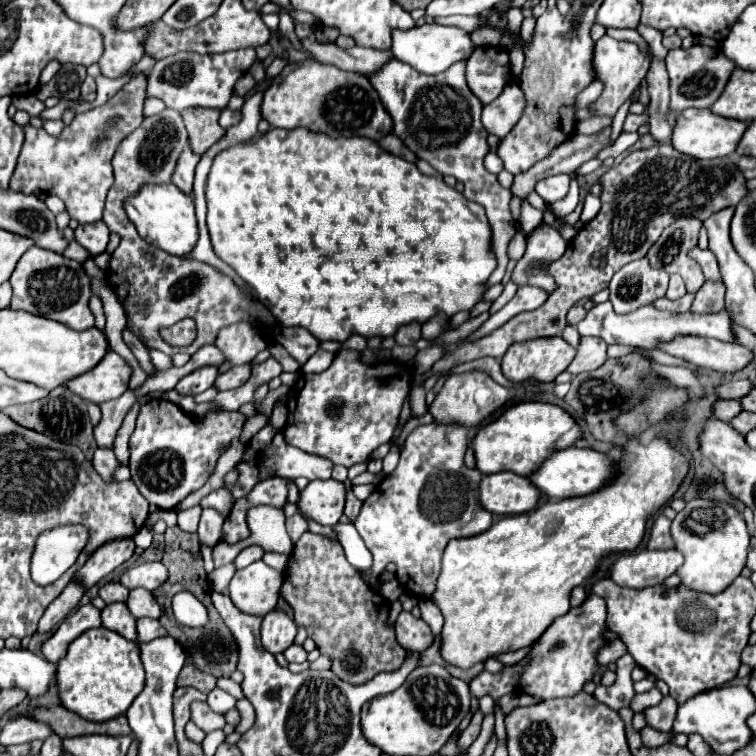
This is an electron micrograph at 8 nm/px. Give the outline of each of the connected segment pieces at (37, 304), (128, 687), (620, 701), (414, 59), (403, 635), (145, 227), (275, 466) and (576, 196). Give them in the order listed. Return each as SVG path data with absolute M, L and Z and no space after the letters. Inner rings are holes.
M30 246L22 258L18 260L12 276L12 310L26 310L30 314L40 314L44 318L58 320L76 330L86 330L94 326L94 316L88 308L88 300L92 296L90 276L82 268L80 262L64 258L62 254L48 252L38 246Z
M94 628L78 636L60 662L56 684L62 706L92 722L106 722L126 714L146 682L138 642L106 628Z
M626 654L616 662L616 666L618 666L616 684L609 687L598 686L594 691L594 696L599 702L618 711L624 707L628 708L634 694L636 694L634 686L632 686L631 672L632 668L635 668L637 664L632 660L630 654Z
M426 22L426 24L416 24L410 30L392 30L392 54L410 64L412 68L416 68L418 72L424 74L440 74L446 68L450 68L454 62L460 62L464 58L468 58L474 50L468 32L454 28L454 26L440 26L434 22Z
M400 612L398 616L398 642L406 650L422 652L432 644L432 632L422 618L414 618L410 612Z
M172 182L164 186L144 186L138 196L128 198L124 204L128 218L134 222L138 234L152 246L172 254L188 256L198 242L198 222L194 214L194 200L184 196Z
M266 424L246 446L244 452L244 460L238 462L238 472L240 478L234 486L230 486L230 492L234 496L234 500L238 500L240 496L246 496L250 492L250 488L254 484L258 484L260 480L266 480L270 476L282 476L282 478L298 478L304 476L308 480L326 480L332 474L332 462L326 460L324 456L316 456L316 454L308 454L296 446L286 444L284 436L280 430L274 430L270 424Z
M572 180L572 182L570 182L570 192L568 192L568 196L566 196L564 200L560 200L560 202L550 204L550 206L552 206L552 210L554 210L556 214L566 216L566 214L570 214L570 212L578 206L578 202L580 202L580 186L578 186L578 180Z

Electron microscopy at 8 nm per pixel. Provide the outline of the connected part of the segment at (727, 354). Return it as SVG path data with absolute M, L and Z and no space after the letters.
M676 336L674 340L660 342L658 346L658 350L668 352L676 358L684 358L694 366L718 372L742 370L752 360L752 352L748 352L748 348L740 344L720 342L702 336Z

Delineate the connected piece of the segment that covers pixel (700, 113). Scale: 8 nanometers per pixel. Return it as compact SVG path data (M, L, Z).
M688 108L678 114L678 122L674 126L674 134L670 138L672 146L678 152L684 152L686 156L694 158L724 158L736 152L736 144L740 144L748 124L724 116L716 116L710 110L698 110L698 108Z

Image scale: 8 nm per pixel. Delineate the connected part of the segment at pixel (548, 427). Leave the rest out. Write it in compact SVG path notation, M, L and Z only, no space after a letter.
M540 400L518 402L510 406L498 420L490 422L476 434L474 456L482 474L508 470L518 476L530 476L534 470L540 468L540 464L544 464L548 456L552 456L552 452L572 448L580 438L580 424L564 408Z

